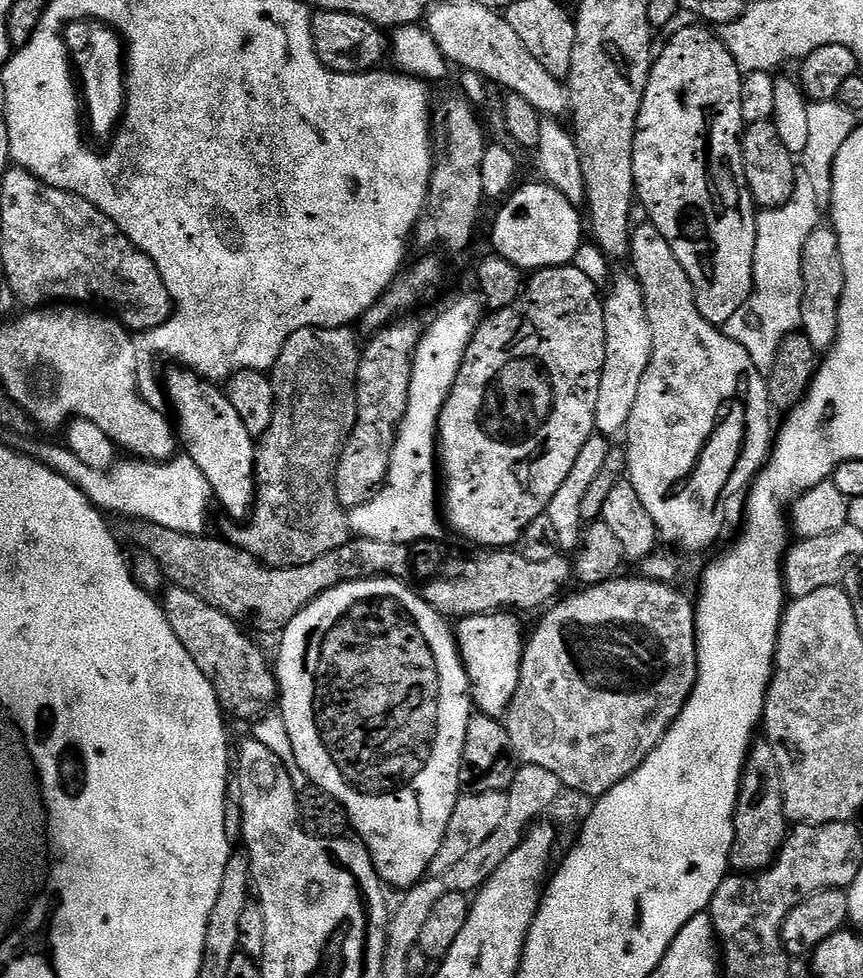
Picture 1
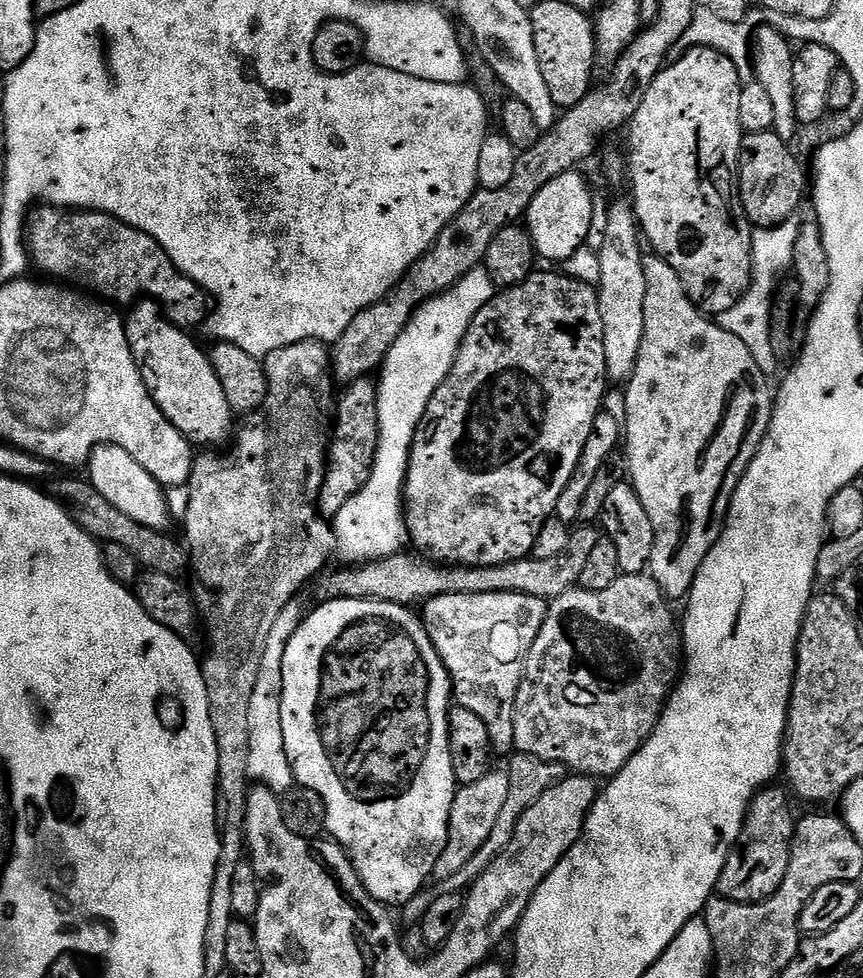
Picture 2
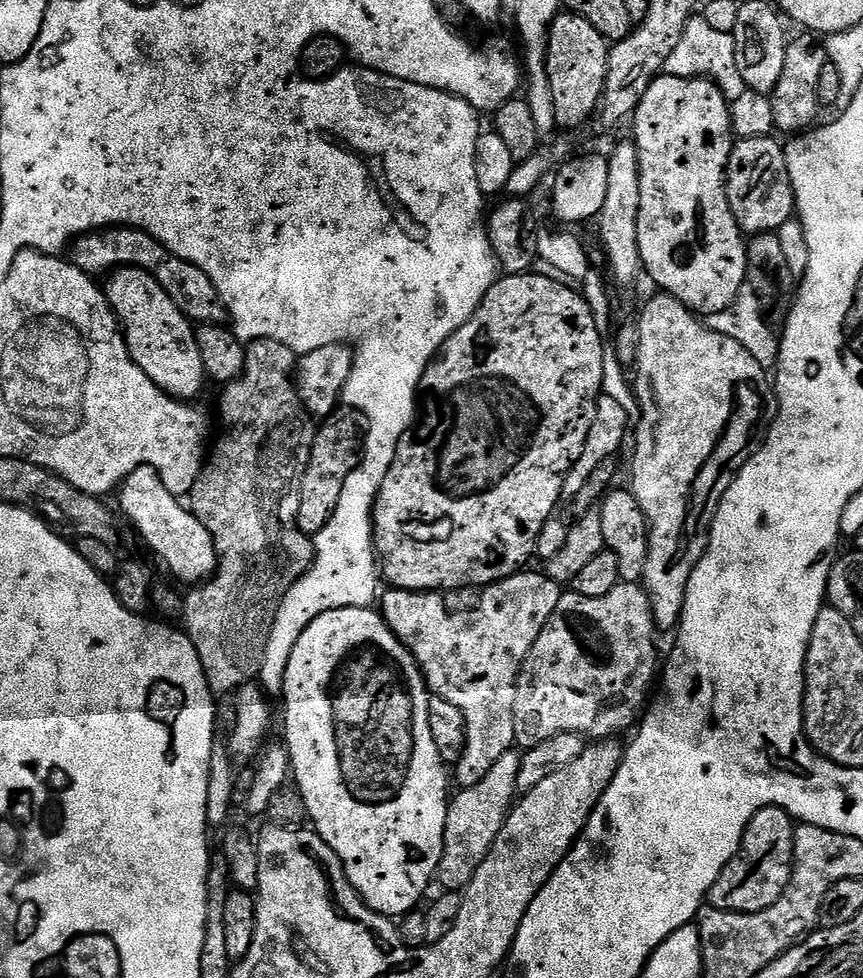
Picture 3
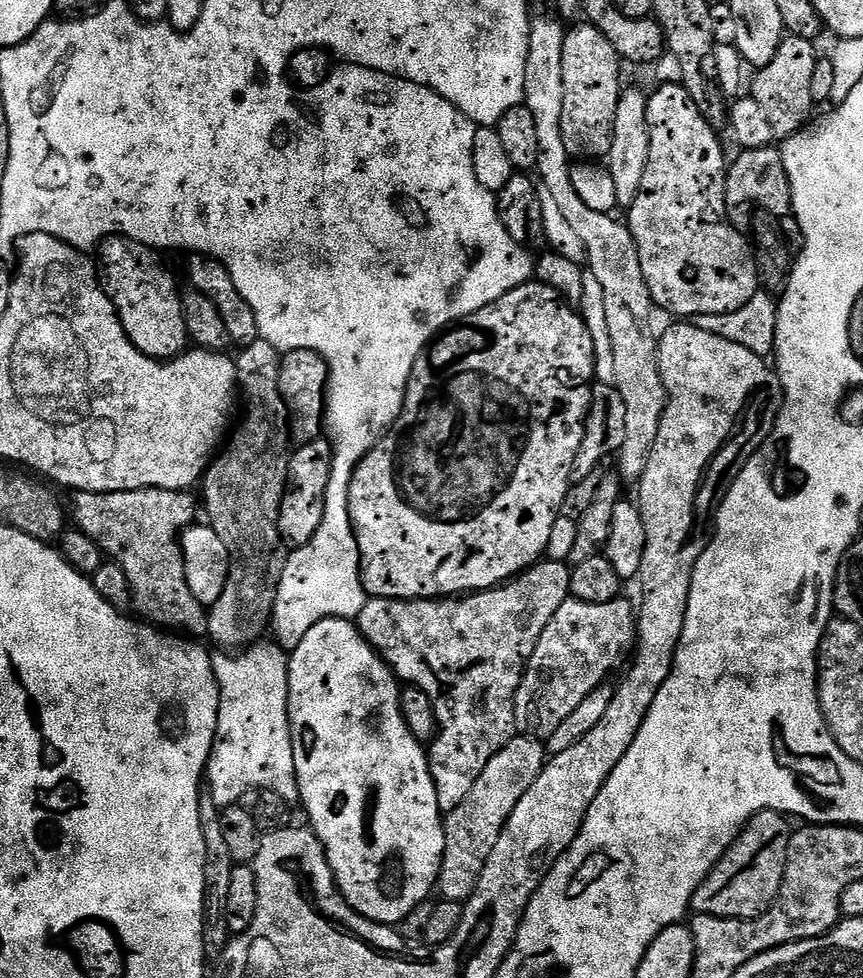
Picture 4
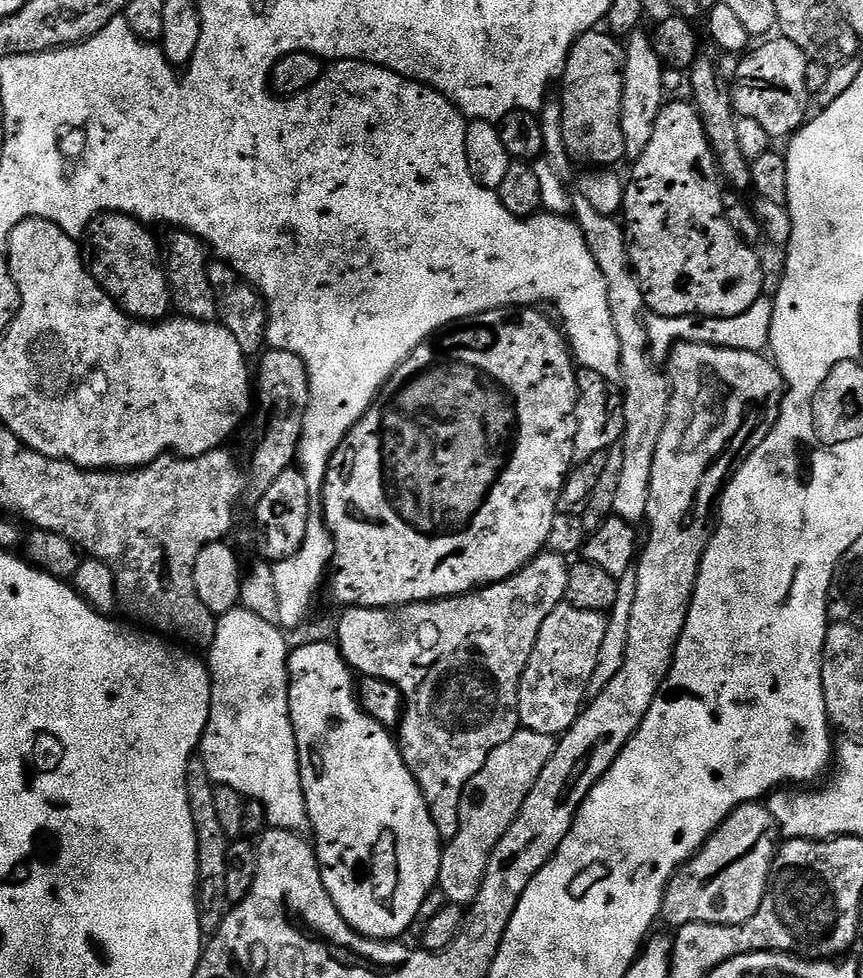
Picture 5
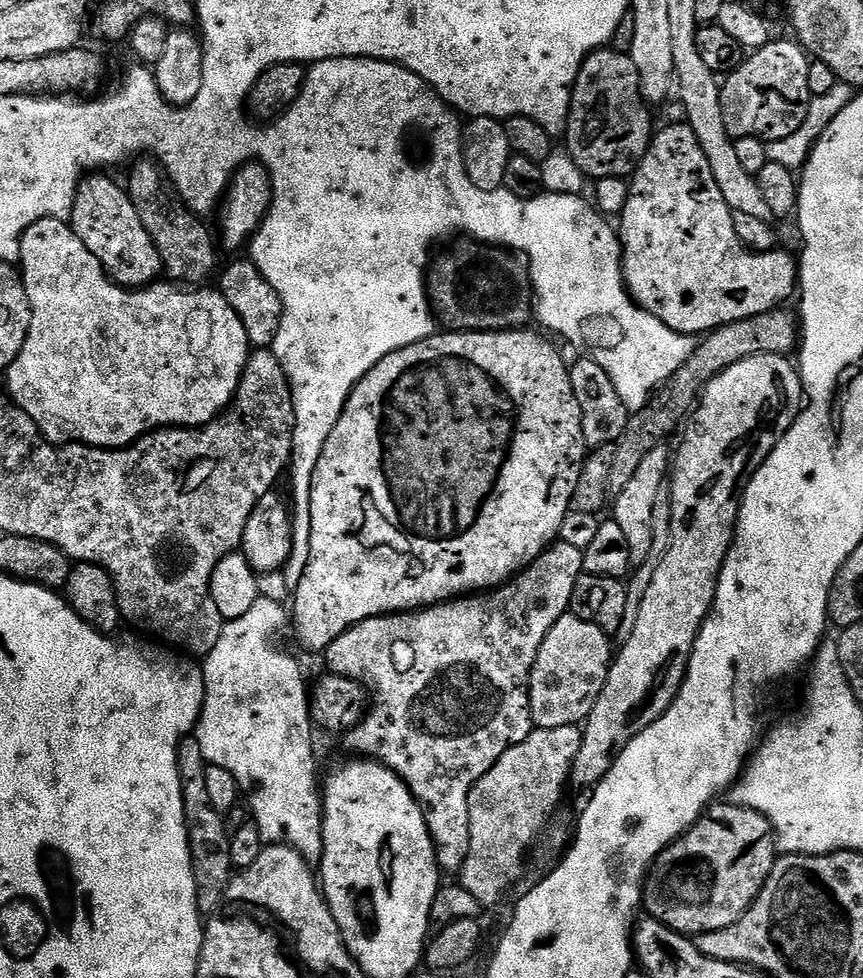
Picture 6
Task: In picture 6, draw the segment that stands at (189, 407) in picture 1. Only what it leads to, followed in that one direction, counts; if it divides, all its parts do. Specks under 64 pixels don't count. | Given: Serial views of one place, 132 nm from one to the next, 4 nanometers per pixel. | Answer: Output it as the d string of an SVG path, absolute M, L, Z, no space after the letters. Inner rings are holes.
M88 174L81 179L70 223L74 234L82 238L86 250L94 254L102 272L104 268L103 275L113 284L135 290L147 288L161 279L160 255L146 226L142 226L142 218L138 218L138 210L134 210L134 202L128 197L127 191L121 185L119 188L108 174Z

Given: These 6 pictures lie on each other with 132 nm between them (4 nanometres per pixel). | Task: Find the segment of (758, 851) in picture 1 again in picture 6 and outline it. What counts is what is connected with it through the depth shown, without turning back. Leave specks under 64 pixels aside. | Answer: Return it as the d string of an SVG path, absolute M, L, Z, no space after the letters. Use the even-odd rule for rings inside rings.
M716 802L705 811L704 815L684 832L673 843L667 844L662 850L662 854L658 854L658 858L653 862L651 868L648 870L648 875L644 882L644 899L642 901L642 908L651 919L662 922L670 930L675 932L683 932L689 938L701 936L703 932L713 932L714 930L722 930L726 926L730 926L734 922L738 922L738 918L742 918L742 914L746 914L746 910L752 903L755 902L756 896L764 888L766 878L772 872L772 867L776 865L778 859L778 849L776 846L776 837L772 831L771 822L762 814L758 814L749 808L740 808L731 802Z

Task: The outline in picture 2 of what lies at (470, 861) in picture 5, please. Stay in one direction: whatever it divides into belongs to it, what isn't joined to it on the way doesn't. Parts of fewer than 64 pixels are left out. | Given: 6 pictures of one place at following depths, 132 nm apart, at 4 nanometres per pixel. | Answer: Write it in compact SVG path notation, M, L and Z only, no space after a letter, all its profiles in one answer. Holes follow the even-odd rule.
M493 770L486 774L486 778L478 778L478 782L457 787L456 797L450 810L446 846L432 871L437 881L450 878L450 874L462 870L462 866L466 866L466 862L470 862L470 858L478 854L482 842L486 842L486 837L490 835L490 830L494 830L494 822L498 822L498 813L502 811L502 805L506 803L509 794L510 778L504 770L500 772Z

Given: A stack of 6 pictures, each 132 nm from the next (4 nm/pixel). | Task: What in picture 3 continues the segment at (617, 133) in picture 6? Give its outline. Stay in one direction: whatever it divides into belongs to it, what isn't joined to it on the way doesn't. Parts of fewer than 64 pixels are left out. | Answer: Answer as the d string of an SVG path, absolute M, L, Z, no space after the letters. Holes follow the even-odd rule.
M567 10L556 17L548 43L548 73L550 91L554 94L554 114L561 129L580 128L597 115L600 99L604 97L609 51L609 41L586 18Z

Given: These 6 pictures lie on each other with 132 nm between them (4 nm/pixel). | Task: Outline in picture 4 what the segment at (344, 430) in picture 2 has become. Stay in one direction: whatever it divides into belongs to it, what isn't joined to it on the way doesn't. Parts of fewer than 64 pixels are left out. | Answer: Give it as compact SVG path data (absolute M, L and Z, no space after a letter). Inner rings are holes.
M321 438L301 444L288 458L288 484L284 487L282 506L278 510L278 530L280 539L289 549L301 548L306 542L318 534L318 526L322 526L322 514L326 506L326 482L332 469L332 445Z

